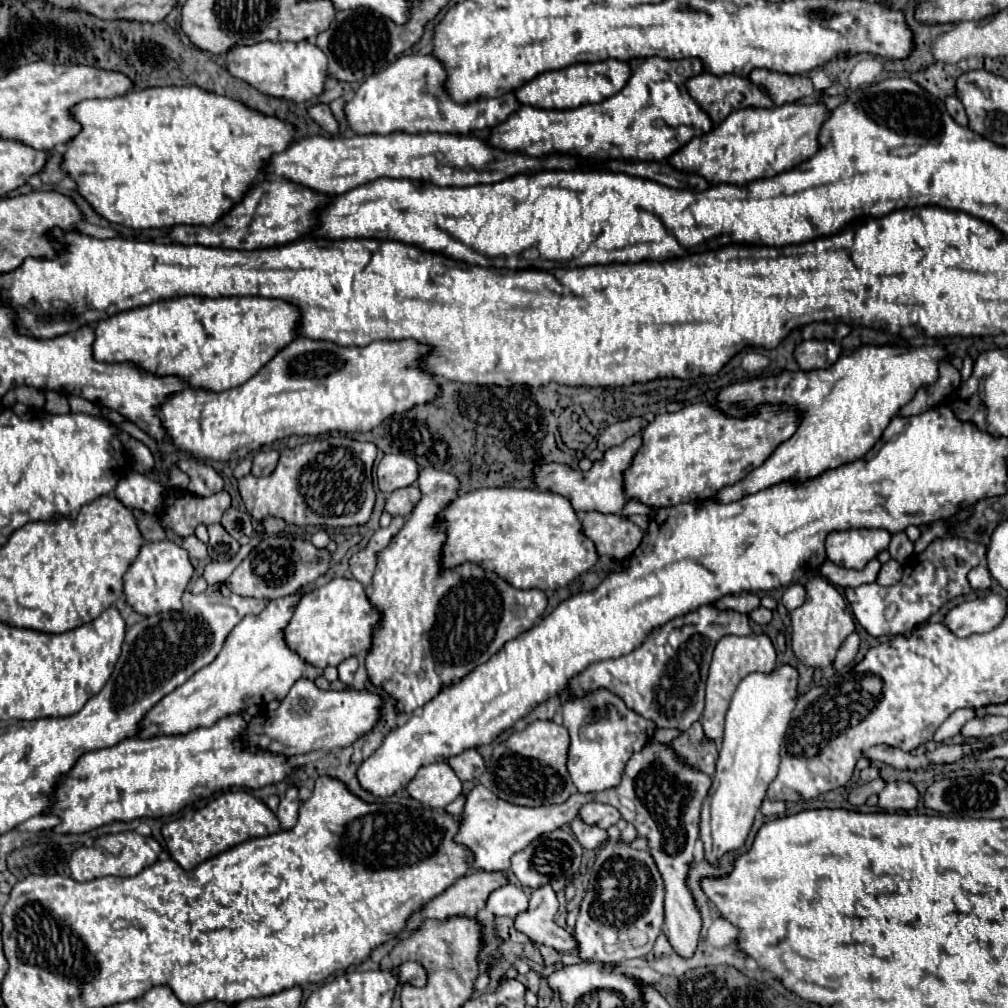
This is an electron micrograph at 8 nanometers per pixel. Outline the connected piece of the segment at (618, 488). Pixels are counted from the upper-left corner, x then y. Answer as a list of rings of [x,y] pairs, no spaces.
[[[636,434],[636,436],[628,438],[626,442],[622,442],[620,446],[614,446],[612,450],[608,450],[604,454],[604,458],[594,462],[594,466],[588,472],[572,470],[564,464],[538,466],[536,468],[536,484],[542,490],[550,490],[550,492],[556,492],[556,494],[568,498],[576,512],[600,510],[606,514],[608,512],[618,514],[618,512],[622,512],[622,508],[630,500],[624,490],[624,470],[628,470],[628,466],[632,466],[632,458],[636,456],[636,450],[640,450],[640,446],[642,446],[642,434]]]

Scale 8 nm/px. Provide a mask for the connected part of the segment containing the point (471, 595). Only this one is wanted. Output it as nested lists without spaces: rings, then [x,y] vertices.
[[[422,468],[418,486],[422,490],[422,500],[408,516],[404,528],[394,536],[394,542],[382,548],[376,556],[378,564],[370,602],[382,612],[382,628],[374,634],[374,646],[366,656],[366,670],[372,684],[382,686],[388,694],[392,694],[398,700],[398,710],[406,714],[430,702],[440,690],[444,690],[444,686],[460,682],[460,678],[468,676],[476,666],[498,654],[506,642],[530,630],[548,604],[542,590],[516,590],[504,578],[482,570],[478,564],[466,562],[456,570],[444,568],[442,548],[446,532],[436,530],[436,522],[442,520],[442,512],[458,498],[460,480],[454,474],[444,474],[436,468]]]

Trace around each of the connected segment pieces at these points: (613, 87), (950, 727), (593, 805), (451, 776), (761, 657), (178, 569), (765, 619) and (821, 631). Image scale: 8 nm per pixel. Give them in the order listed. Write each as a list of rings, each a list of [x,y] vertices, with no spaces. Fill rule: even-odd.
[[[604,60],[594,64],[574,64],[562,70],[544,72],[524,84],[516,90],[516,98],[520,104],[540,106],[546,110],[566,110],[582,106],[584,102],[602,102],[604,98],[616,94],[616,90],[622,90],[628,84],[628,78],[632,76],[632,70],[626,62],[620,60]]]
[[[956,710],[956,712],[936,730],[932,742],[934,742],[934,744],[940,744],[940,742],[944,742],[946,738],[956,736],[956,734],[962,730],[962,726],[964,726],[968,720],[972,720],[974,716],[976,716],[974,710]]]
[[[588,802],[580,808],[580,818],[592,826],[600,826],[606,830],[620,820],[620,812],[604,802]]]
[[[438,762],[422,766],[406,790],[420,804],[444,808],[462,794],[462,782],[446,762]]]
[[[760,634],[760,636],[724,636],[712,656],[712,664],[710,664],[710,676],[706,682],[706,708],[704,714],[700,718],[702,726],[704,726],[704,736],[708,740],[720,740],[722,738],[722,722],[726,716],[726,710],[730,706],[730,698],[736,690],[736,686],[740,684],[742,678],[746,678],[752,672],[772,672],[776,668],[776,650],[770,642],[768,636]]]
[[[172,540],[160,542],[146,542],[140,548],[140,554],[130,564],[128,572],[124,574],[124,594],[126,602],[144,616],[154,616],[166,610],[180,610],[180,598],[188,588],[188,582],[194,574],[194,566],[190,562],[188,552],[174,544]]]
[[[760,606],[750,613],[750,618],[760,625],[766,625],[772,619],[772,611]]]
[[[814,576],[806,584],[806,602],[792,612],[792,652],[804,666],[826,668],[834,662],[842,642],[854,632],[856,622],[848,602],[822,576]]]

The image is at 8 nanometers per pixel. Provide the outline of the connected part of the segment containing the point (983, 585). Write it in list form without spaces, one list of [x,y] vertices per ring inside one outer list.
[[[980,562],[980,566],[976,566],[970,574],[968,574],[968,580],[970,580],[970,586],[974,590],[990,590],[992,586],[992,576],[986,568],[986,562]]]

